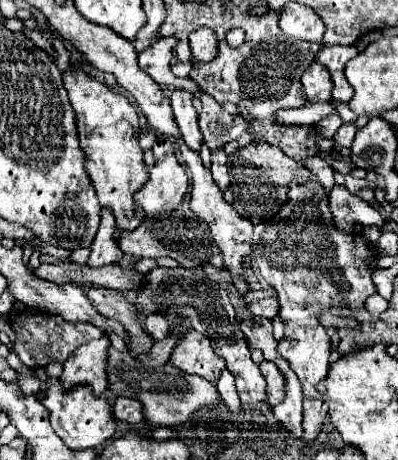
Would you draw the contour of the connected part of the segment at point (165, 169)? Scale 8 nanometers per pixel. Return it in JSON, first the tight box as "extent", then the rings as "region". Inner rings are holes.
{"extent":[134,155,188,215],"region":[[[168,155],[156,161],[154,169],[150,171],[148,183],[134,195],[134,201],[136,207],[142,209],[146,215],[160,213],[162,209],[170,213],[182,203],[186,189],[188,177],[184,167],[174,155]]]}

